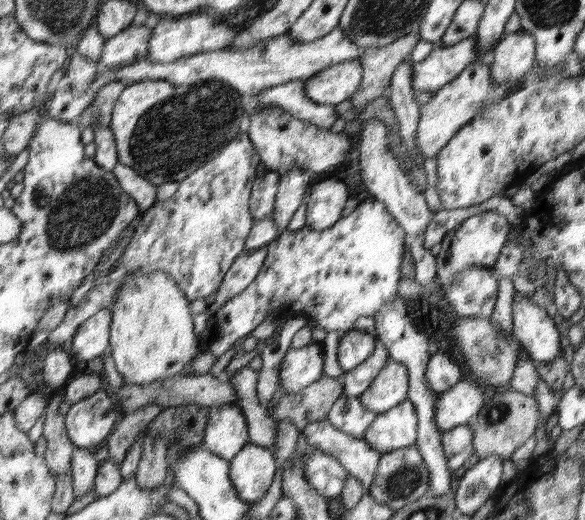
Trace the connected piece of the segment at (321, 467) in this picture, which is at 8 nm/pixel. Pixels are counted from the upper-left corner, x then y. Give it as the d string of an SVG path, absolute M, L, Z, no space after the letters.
M316 449L305 460L306 482L327 499L335 498L343 492L349 473L335 456Z

